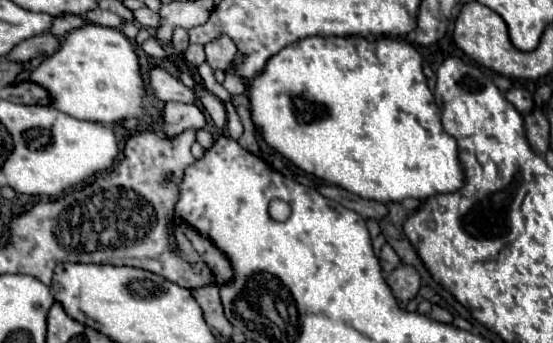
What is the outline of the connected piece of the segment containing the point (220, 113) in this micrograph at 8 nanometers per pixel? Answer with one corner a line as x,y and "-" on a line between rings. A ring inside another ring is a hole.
195,77
195,81
199,83
199,85
197,85
197,97
201,99
203,107
207,109
207,113
209,113
211,119
213,119
215,135
223,135
223,127
225,127
225,123
227,123
227,113
225,113
225,107
223,107
223,103
221,103
221,99
217,99
213,93
209,93
209,91
201,85
199,77

